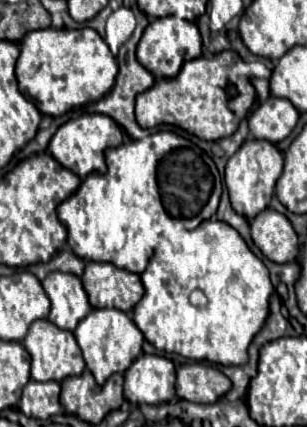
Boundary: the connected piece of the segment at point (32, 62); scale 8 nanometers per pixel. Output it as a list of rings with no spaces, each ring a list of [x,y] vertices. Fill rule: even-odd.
[[[90,27],[84,29],[36,29],[20,41],[20,57],[16,61],[18,87],[24,97],[36,103],[40,113],[58,117],[74,107],[98,101],[112,89],[118,63],[106,41]]]

